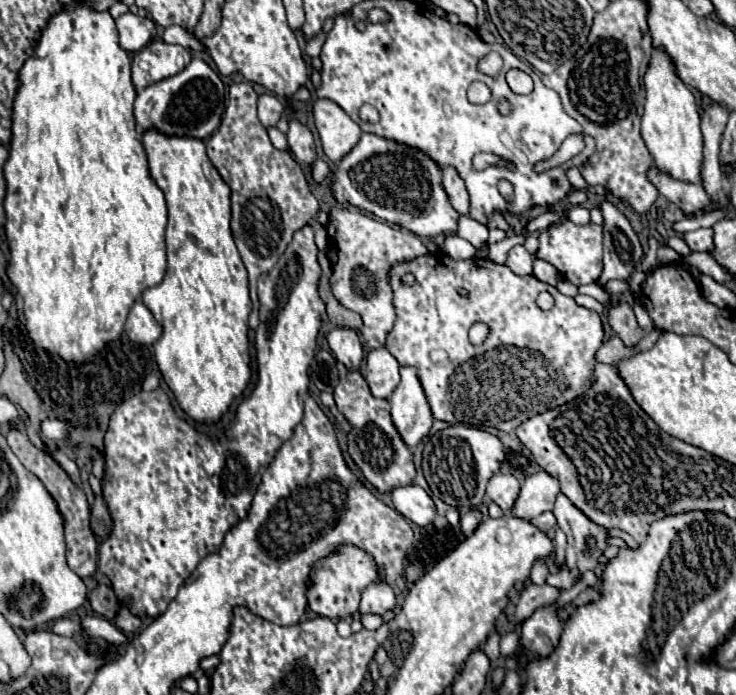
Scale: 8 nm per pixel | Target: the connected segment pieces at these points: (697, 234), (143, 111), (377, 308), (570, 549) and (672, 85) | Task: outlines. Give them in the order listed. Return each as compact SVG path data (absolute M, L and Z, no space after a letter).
M697 229L683 235L683 241L691 251L709 251L711 249L711 229Z
M193 59L179 75L167 77L137 93L137 133L143 135L155 129L167 137L193 137L205 141L221 123L221 115L225 109L223 99L225 87L221 77L203 59Z
M347 207L331 209L327 235L333 261L331 291L341 305L361 315L363 319L361 335L365 343L369 345L369 349L379 349L385 345L385 339L393 329L397 317L393 307L393 291L389 285L389 269L395 263L411 261L429 255L431 251L415 233L377 221L357 209Z
M559 495L557 501L555 501L555 509L553 509L555 517L557 517L557 523L559 527L565 531L567 535L567 549L565 549L565 561L567 561L567 569L557 573L557 575L549 575L547 577L547 583L565 591L573 585L573 579L579 575L579 573L585 573L589 569L595 569L599 567L599 557L603 555L603 551L607 549L607 537L609 537L609 529L593 523L589 517L583 515L583 511L579 511L565 495Z
M653 49L653 59L649 71L645 73L645 113L641 123L641 135L651 151L655 165L661 173L671 179L679 179L685 183L701 185L701 167L703 167L703 137L701 137L701 117L695 103L693 93L685 87L685 83L675 75L671 61L663 51Z

